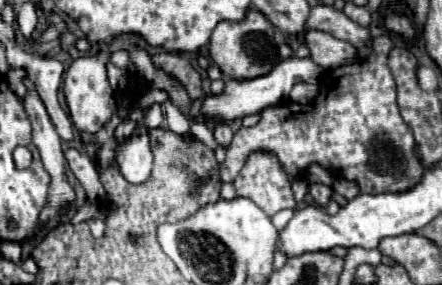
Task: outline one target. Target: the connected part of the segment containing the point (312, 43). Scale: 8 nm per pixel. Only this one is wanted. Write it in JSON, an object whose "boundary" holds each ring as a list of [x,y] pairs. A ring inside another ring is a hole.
{"boundary":[[[307,30],[305,44],[311,50],[311,58],[325,70],[339,68],[349,62],[357,62],[357,56],[359,56],[353,44],[337,40],[331,34],[325,34],[321,30]]]}

